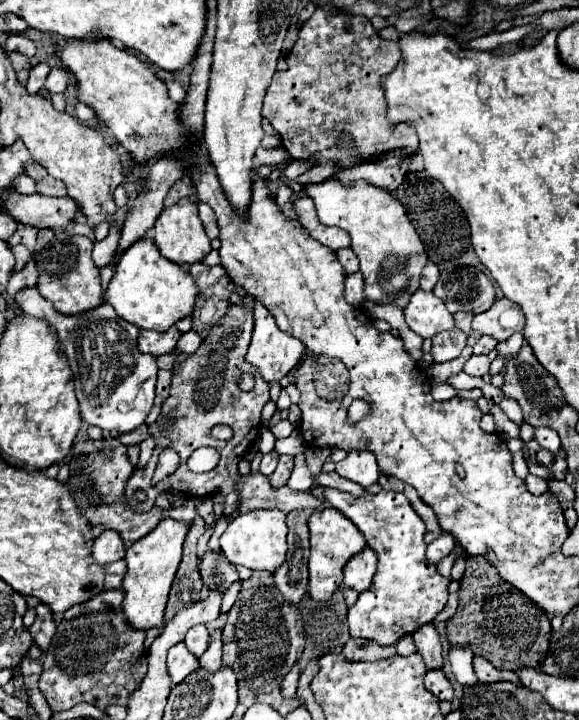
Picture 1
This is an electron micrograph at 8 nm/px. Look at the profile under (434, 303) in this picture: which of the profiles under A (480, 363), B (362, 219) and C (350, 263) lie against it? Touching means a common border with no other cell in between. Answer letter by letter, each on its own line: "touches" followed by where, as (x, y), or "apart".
A: apart
B: touches (410, 297)
C: apart

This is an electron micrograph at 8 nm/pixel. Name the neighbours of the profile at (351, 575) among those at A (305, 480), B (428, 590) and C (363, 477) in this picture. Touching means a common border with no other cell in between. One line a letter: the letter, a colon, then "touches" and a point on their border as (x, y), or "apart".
A: apart
B: touches (376, 567)
C: apart

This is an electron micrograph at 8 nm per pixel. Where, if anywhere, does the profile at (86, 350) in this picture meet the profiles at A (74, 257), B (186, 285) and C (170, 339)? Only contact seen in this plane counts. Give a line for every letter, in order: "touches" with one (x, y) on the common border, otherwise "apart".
A: touches (59, 310)
B: touches (119, 315)
C: touches (139, 349)

